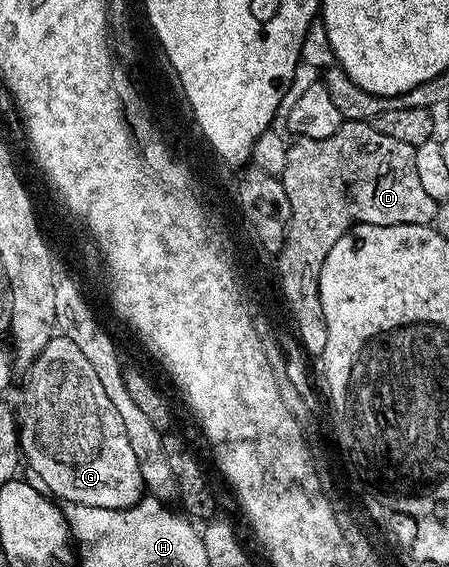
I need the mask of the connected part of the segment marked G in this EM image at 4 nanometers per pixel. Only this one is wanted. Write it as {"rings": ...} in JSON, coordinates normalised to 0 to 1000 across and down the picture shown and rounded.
{"rings":[[[120,591],[107,608],[91,617],[65,654],[69,665],[69,700],[60,705],[60,735],[49,735],[42,758],[42,787],[49,810],[96,845],[102,866],[151,891],[187,889],[200,896],[296,896],[323,875],[323,855],[314,822],[305,818],[305,801],[287,783],[287,765],[269,744],[269,730],[243,709],[216,653],[180,624],[171,603]]]}

